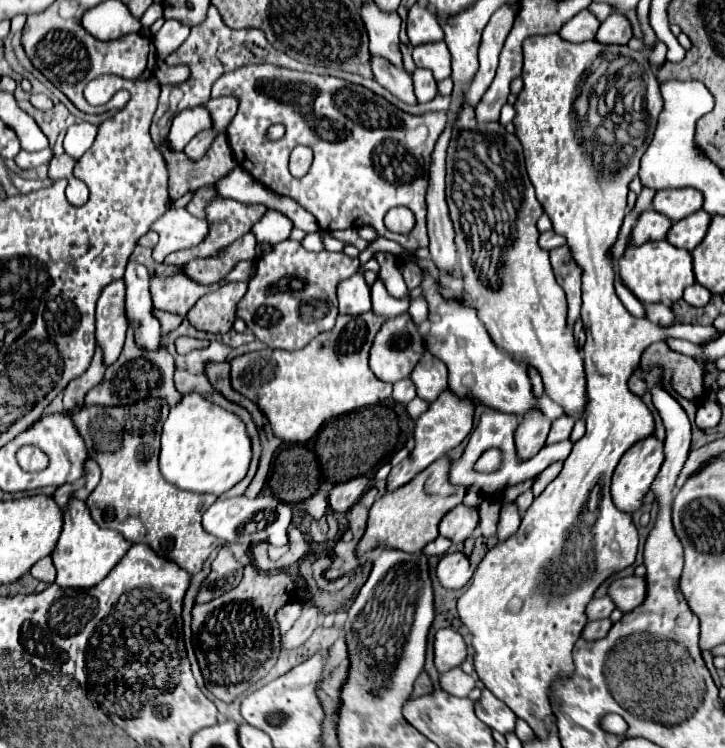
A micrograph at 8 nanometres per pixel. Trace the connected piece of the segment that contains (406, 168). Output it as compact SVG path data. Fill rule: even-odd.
M244 65L232 73L224 73L224 77L212 85L212 97L222 95L232 95L238 99L238 115L232 119L226 131L236 163L274 193L296 199L308 213L316 217L324 231L350 227L358 229L370 225L380 237L396 241L412 253L418 247L428 245L424 193L428 187L430 153L436 139L444 131L446 113L426 113L422 117L414 117L366 87L336 77L300 73L276 65ZM274 123L282 123L286 127L286 137L278 141L266 139L266 129ZM296 145L308 145L314 151L314 163L302 179L292 177L288 171L288 157ZM399 205L406 206L416 215L416 225L409 234L393 233L382 223L386 211Z

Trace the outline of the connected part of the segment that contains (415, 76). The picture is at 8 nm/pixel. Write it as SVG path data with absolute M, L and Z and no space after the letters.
M416 69L412 73L412 81L414 81L414 93L420 103L428 103L438 95L436 81L428 69Z

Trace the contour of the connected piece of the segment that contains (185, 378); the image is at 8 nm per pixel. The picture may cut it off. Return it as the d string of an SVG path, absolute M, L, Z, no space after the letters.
M176 369L174 383L176 383L178 391L196 391L196 389L202 387L202 395L204 397L210 395L210 393L214 393L214 389L210 387L210 383L208 383L208 379L204 375L190 375L184 369Z

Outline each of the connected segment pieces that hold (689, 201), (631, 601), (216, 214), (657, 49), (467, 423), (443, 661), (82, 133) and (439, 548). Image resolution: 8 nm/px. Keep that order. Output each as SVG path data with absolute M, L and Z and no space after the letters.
M664 189L654 195L652 207L670 221L680 221L702 209L702 195L696 189Z
M630 575L630 577L620 577L614 579L608 587L608 595L612 601L616 601L616 609L620 611L632 611L644 601L646 595L646 581L642 577Z
M214 197L214 199L206 205L206 221L210 223L210 225L208 225L208 227L210 227L210 229L208 229L208 237L206 237L200 245L196 245L196 247L192 247L192 249L182 249L182 251L170 253L170 255L164 259L164 263L166 263L166 265L186 265L188 261L196 259L198 255L214 255L218 249L222 249L222 247L234 243L238 237L242 237L244 233L248 233L250 227L252 227L256 221L260 221L266 211L268 211L268 209L266 209L264 205L244 205L244 203L236 201L236 199Z
M656 41L654 47L648 51L648 61L654 67L660 67L666 61L666 45L661 41Z
M452 391L440 393L440 397L434 403L430 403L428 411L418 417L416 427L414 427L416 445L410 453L412 459L404 459L396 467L392 467L392 471L386 479L386 491L400 489L408 481L412 481L420 471L424 471L430 463L438 461L438 457L444 457L450 449L458 447L462 443L462 439L472 431L472 415L474 415L474 407L472 407L470 399L460 399Z
M438 629L434 637L434 665L440 673L458 667L466 659L466 643L454 629Z
M82 122L74 124L66 131L64 137L64 153L72 159L78 159L84 155L84 151L94 143L94 137L98 133L98 125Z
M436 537L434 541L430 541L426 547L424 547L424 555L444 555L448 549L450 549L450 545L452 545L452 541L450 539L446 539L446 537Z

